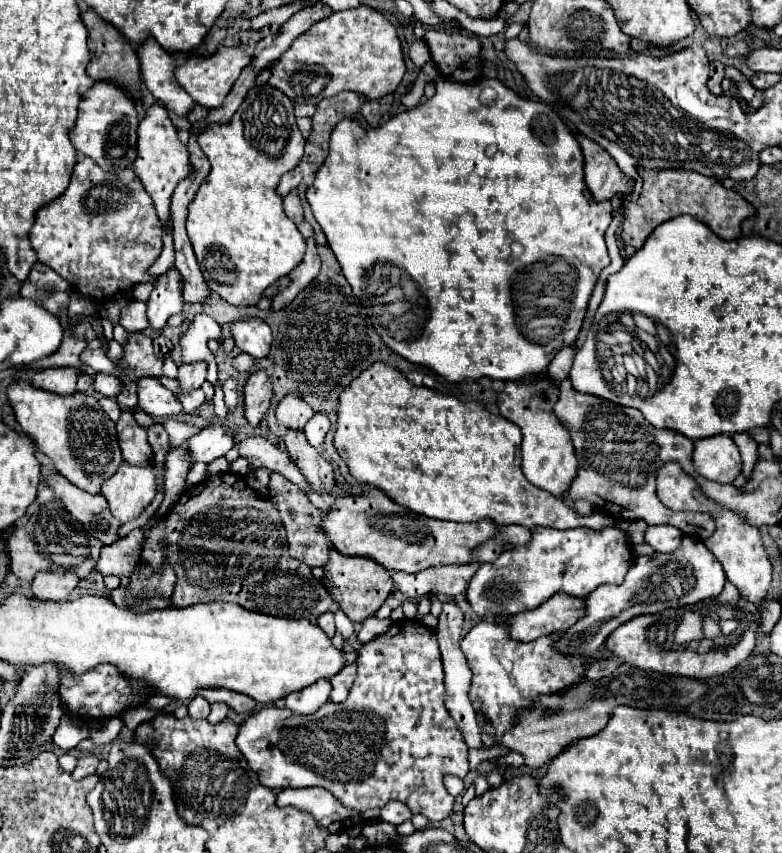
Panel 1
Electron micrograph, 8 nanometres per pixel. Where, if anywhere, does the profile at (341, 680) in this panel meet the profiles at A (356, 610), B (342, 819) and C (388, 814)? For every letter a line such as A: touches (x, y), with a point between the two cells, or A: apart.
A: apart
B: apart
C: apart

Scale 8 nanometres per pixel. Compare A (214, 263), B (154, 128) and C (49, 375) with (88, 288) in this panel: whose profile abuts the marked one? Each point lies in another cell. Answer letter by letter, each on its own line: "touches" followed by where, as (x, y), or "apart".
A: apart
B: touches (151, 200)
C: apart

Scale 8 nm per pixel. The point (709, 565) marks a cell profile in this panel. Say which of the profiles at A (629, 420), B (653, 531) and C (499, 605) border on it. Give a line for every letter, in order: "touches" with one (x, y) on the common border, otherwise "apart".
A: touches (694, 534)
B: touches (673, 551)
C: touches (611, 583)

